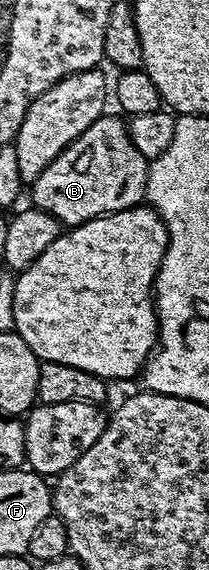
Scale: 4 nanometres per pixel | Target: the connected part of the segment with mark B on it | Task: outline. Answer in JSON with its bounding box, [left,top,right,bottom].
[31,114,150,226]

